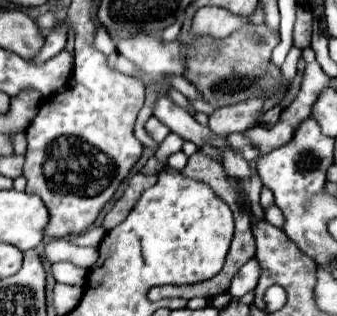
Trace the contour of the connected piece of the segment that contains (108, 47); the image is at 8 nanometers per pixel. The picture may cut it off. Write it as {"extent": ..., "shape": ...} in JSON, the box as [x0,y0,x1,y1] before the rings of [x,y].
{"extent":[93,17,115,55],"shape":[[[93,17],[95,19],[95,23],[97,23],[97,35],[95,35],[95,47],[101,51],[101,53],[105,53],[105,55],[111,55],[111,53],[115,53],[115,41],[109,37],[109,33],[99,25],[99,21],[97,21],[97,17]]]}

